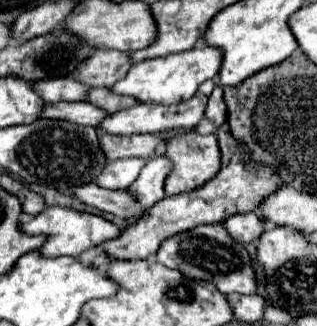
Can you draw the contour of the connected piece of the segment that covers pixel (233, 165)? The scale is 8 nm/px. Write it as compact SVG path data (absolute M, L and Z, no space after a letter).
M224 123L216 135L218 135L220 151L222 151L220 173L212 181L208 181L208 185L204 185L192 193L184 193L178 197L164 197L164 201L158 201L156 205L152 205L148 209L148 213L144 217L136 219L134 225L130 223L118 239L106 241L102 245L108 255L112 255L116 259L146 259L160 249L160 245L166 241L166 237L174 237L176 233L194 229L196 225L224 221L226 217L230 217L234 213L256 211L260 201L264 201L264 197L270 197L270 193L274 193L278 187L282 187L280 175L272 167L268 167L268 165L256 167L256 165L250 165L250 163L238 159L240 145L232 137L232 133L228 133L228 123Z

